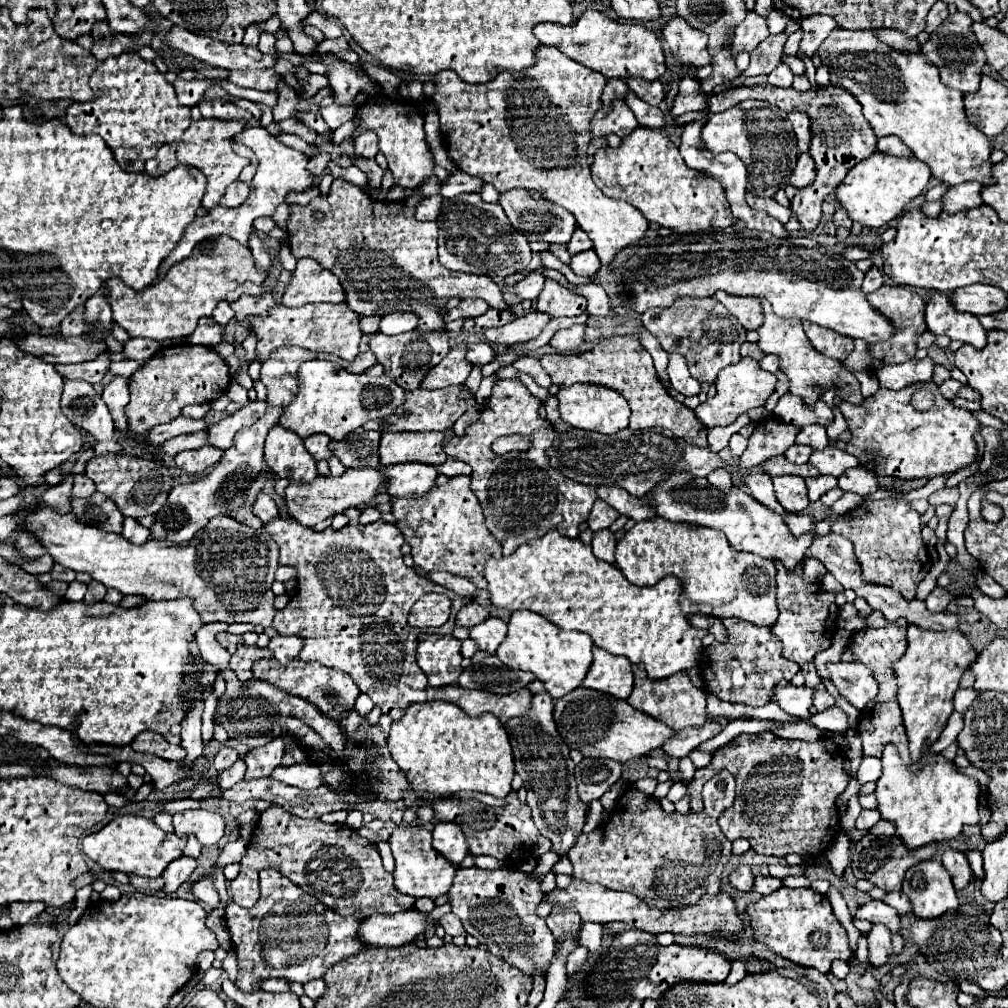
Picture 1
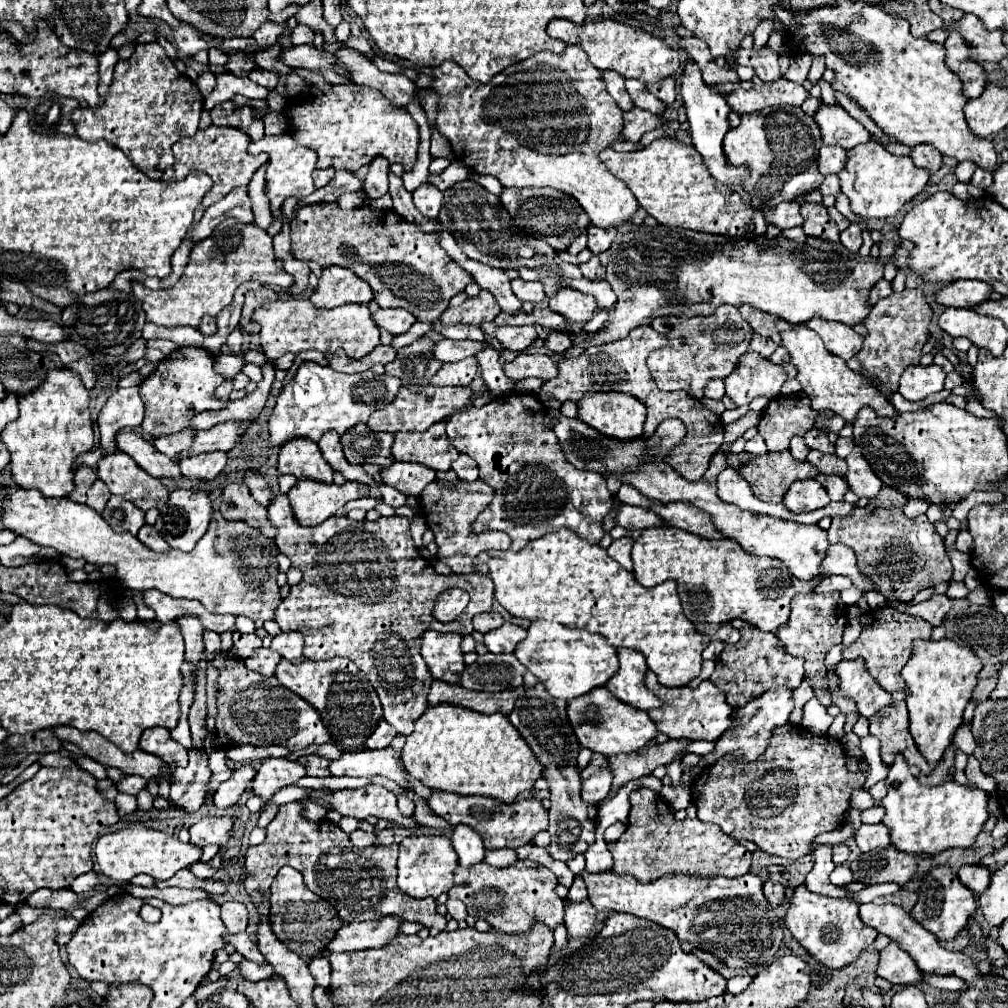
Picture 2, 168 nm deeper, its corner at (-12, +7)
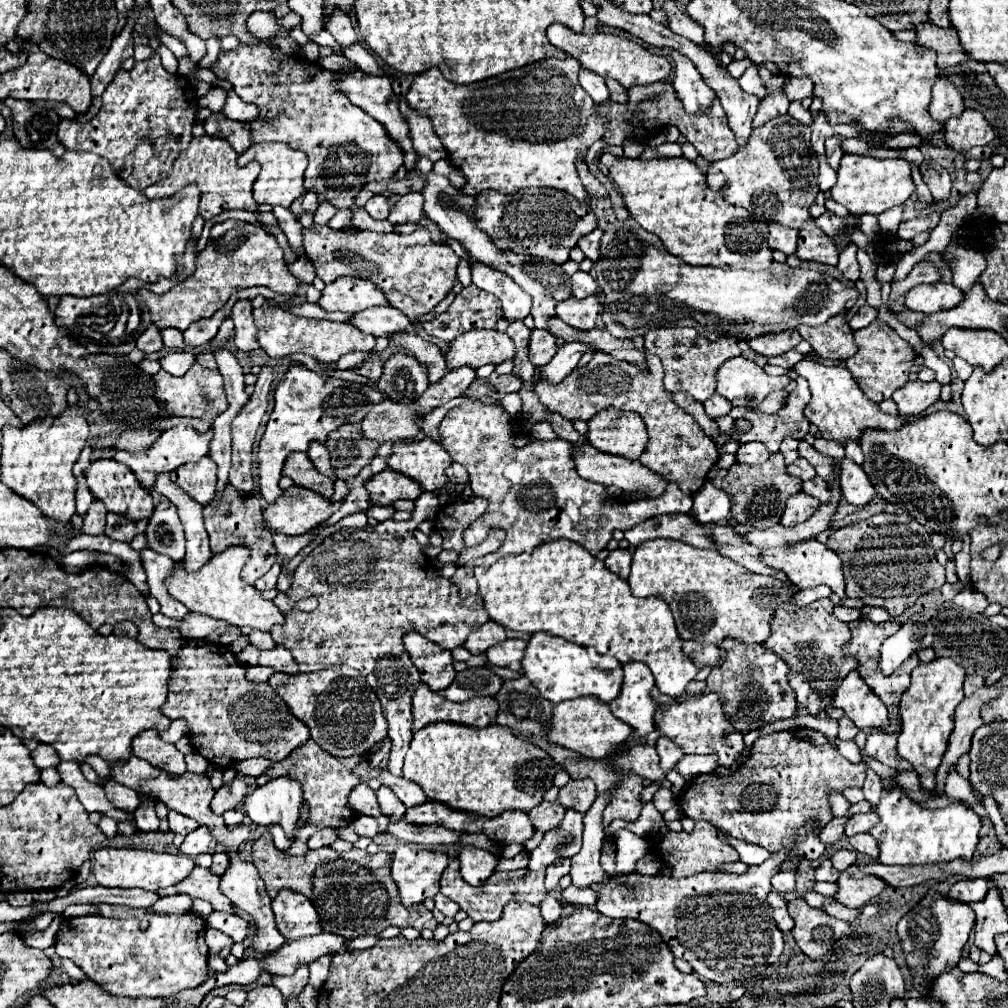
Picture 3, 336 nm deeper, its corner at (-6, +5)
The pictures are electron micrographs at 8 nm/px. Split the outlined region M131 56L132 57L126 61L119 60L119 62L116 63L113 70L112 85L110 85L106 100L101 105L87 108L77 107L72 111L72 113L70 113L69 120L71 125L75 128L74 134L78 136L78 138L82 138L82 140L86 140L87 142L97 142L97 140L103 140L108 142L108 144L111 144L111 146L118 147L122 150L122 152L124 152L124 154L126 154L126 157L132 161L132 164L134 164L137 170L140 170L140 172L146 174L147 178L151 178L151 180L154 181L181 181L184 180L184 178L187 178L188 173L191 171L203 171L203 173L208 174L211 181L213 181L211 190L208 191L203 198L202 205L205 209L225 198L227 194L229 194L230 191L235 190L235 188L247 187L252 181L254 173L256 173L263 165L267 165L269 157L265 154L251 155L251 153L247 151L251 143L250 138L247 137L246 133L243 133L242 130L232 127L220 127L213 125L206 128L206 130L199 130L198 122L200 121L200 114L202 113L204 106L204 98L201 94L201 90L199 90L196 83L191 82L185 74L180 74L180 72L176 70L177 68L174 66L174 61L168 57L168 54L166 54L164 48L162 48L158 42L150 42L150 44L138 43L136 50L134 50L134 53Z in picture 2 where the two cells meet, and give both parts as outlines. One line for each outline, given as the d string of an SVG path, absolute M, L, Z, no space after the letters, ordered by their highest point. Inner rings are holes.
M158 42L137 44L136 50L126 61L119 60L113 70L113 81L106 100L95 107L75 108L69 120L75 128L75 135L87 142L103 140L118 147L135 168L146 174L147 178L161 181L164 171L174 164L172 146L181 138L198 133L198 122L203 111L204 98L196 83L191 82L185 74L180 74L164 48Z
M209 126L206 130L199 130L197 134L181 138L172 146L174 164L169 166L161 181L181 181L188 177L191 171L203 171L210 176L213 185L203 198L203 207L209 208L239 187L247 187L252 181L254 173L263 165L267 165L269 157L265 154L251 155L247 151L251 141L246 133L232 127Z

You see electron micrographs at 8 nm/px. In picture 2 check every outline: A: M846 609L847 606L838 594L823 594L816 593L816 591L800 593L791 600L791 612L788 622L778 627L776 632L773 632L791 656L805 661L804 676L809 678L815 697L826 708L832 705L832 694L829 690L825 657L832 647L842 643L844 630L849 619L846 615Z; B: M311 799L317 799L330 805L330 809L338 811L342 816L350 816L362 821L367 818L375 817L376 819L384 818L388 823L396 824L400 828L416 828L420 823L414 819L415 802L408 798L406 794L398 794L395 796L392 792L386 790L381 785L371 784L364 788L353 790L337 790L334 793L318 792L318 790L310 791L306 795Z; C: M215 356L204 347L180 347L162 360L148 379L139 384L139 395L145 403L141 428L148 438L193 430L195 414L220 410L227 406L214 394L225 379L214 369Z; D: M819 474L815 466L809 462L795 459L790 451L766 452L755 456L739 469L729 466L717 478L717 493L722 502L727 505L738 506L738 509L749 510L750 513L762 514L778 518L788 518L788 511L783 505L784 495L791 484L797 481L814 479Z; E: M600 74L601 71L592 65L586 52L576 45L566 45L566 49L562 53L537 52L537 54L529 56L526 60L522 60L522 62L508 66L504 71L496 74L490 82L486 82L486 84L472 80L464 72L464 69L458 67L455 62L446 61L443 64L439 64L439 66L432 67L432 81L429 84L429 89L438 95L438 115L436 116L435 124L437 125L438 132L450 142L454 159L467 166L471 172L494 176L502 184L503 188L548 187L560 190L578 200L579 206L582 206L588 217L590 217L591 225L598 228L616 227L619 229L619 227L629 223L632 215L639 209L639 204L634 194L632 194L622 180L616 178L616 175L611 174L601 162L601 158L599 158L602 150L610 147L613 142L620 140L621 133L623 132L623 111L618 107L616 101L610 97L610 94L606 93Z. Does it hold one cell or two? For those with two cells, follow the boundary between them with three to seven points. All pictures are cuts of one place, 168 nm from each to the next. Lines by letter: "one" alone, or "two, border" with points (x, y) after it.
A: one
B: two, border (396, 796), (397, 807), (404, 814), (412, 816)
C: one
D: two, border (738, 469), (737, 471), (758, 498), (770, 503), (782, 503)
E: one

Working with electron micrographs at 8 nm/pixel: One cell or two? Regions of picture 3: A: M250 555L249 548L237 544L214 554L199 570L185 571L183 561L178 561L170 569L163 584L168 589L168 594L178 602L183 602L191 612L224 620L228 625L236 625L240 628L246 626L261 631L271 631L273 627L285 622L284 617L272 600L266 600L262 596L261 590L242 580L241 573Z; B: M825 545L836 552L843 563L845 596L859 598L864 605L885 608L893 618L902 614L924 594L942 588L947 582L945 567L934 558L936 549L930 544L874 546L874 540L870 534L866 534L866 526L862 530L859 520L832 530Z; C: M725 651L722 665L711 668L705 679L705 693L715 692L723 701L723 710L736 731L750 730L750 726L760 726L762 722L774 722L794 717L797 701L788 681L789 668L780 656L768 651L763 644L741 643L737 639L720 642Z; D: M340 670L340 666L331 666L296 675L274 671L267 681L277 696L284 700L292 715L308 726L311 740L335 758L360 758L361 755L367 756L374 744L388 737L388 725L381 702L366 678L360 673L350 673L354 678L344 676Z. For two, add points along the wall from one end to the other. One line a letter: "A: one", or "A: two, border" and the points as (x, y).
A: one
B: one
C: one
D: one

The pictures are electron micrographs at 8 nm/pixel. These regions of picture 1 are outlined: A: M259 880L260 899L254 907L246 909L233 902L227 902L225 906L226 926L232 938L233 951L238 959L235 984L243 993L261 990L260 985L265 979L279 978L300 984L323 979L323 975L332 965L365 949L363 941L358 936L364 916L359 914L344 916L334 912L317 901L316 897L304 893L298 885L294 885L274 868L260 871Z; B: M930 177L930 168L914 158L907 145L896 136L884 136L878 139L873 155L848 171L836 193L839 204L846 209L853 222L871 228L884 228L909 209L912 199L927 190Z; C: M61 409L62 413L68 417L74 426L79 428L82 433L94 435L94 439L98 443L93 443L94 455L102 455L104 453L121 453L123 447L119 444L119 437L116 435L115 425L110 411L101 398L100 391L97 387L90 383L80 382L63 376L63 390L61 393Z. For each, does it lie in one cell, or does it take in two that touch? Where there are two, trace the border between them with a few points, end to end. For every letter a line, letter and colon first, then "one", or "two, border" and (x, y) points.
A: one
B: two, border (877, 151), (896, 156), (911, 156)
C: one

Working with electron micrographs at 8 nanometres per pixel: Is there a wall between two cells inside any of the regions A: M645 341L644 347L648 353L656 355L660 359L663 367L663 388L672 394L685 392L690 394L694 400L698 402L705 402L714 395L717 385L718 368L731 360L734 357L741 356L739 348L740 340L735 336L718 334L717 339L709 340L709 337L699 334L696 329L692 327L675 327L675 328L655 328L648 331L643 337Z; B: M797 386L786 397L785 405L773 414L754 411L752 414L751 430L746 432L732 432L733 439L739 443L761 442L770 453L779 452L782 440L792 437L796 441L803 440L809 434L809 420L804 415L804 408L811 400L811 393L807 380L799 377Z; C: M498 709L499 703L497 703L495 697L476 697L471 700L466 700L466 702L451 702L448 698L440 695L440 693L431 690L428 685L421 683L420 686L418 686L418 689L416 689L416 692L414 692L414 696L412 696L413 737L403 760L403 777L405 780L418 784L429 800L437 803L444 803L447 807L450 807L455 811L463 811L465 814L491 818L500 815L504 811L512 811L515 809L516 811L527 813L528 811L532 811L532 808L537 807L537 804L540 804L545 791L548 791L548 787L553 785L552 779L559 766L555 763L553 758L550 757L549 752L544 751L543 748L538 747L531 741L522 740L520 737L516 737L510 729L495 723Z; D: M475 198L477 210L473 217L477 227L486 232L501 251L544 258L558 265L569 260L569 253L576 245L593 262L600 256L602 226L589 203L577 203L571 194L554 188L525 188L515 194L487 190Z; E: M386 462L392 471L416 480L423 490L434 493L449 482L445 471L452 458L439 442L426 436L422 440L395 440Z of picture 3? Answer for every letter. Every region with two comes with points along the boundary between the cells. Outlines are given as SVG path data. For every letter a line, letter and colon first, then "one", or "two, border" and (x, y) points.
A: one
B: one
C: two, border (494, 723), (478, 727), (466, 723), (436, 720), (420, 727), (413, 733)
D: two, border (599, 225), (584, 235), (577, 244)
E: one

